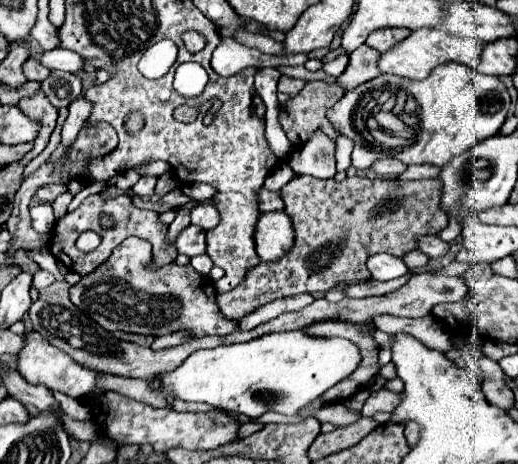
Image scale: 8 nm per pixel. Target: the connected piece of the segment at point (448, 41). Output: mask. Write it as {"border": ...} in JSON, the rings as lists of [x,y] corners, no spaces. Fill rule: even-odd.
{"border":[[[423,28],[419,32],[411,32],[409,40],[403,40],[403,44],[397,44],[395,48],[391,48],[391,52],[381,54],[379,68],[381,68],[381,72],[403,76],[409,80],[423,80],[431,74],[431,70],[435,66],[445,64],[445,62],[459,62],[459,64],[467,64],[471,68],[477,68],[481,62],[481,50],[483,50],[481,40],[453,36],[449,32],[435,30],[435,28],[431,28],[431,30]]]}

